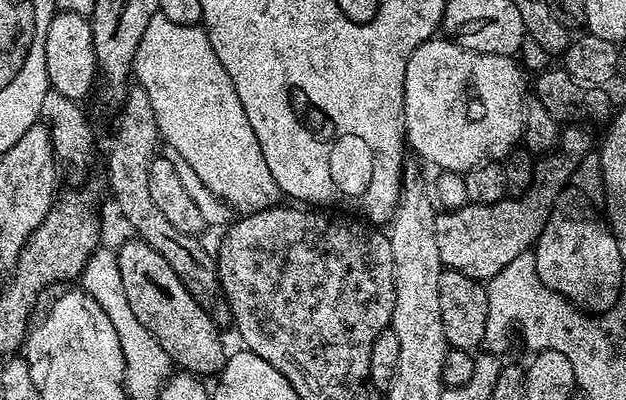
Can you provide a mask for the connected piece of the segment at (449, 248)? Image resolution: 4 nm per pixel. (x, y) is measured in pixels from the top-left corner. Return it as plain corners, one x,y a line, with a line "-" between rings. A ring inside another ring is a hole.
568,125
561,130
559,140
555,148
537,158
532,164
532,180
530,185
521,193
515,197
506,197
502,201
497,203
470,203
467,202
464,206
457,208
456,210
445,210
443,213
437,214
436,216
436,236
438,237
438,253
440,254
440,262
443,264
447,270
457,271
458,273
466,273
466,277
471,279
479,279
481,281
487,281
493,279
498,273
502,273
502,269
506,269
506,265
510,265
510,261
514,261
514,257
523,255
525,253
531,252
536,245
536,238
542,233
542,229
546,225
546,221
550,217
550,213
554,209
554,205
559,199
569,190
568,182
572,179
572,174
580,167
580,162
587,157
588,154
593,154
594,143
592,147
592,135
588,132
589,128
584,125

